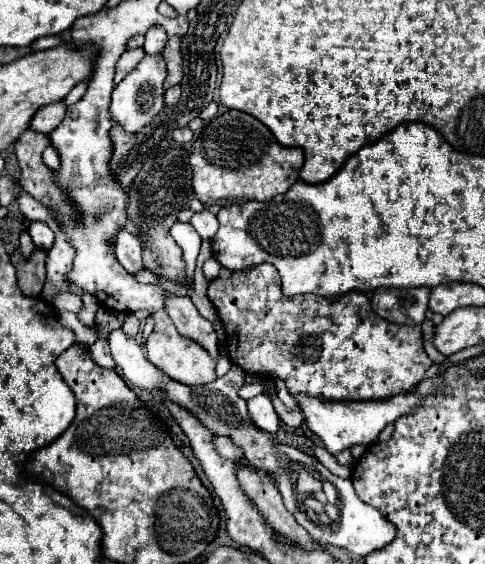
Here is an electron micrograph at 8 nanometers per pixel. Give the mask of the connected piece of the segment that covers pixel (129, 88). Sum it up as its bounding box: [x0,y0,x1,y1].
[110,54,166,134]

